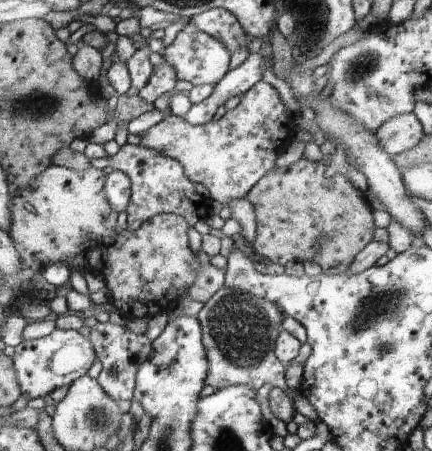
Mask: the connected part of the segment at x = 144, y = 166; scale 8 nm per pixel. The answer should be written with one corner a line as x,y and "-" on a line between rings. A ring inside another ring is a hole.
125,143
113,157
91,159
91,165
97,170
105,167
121,170
130,177
132,196
126,214
131,231
139,230
145,222
149,222
155,216
169,213
183,216
193,227
199,220
205,221
212,211
213,199
205,198
197,192
183,164
172,157
165,156
159,150

